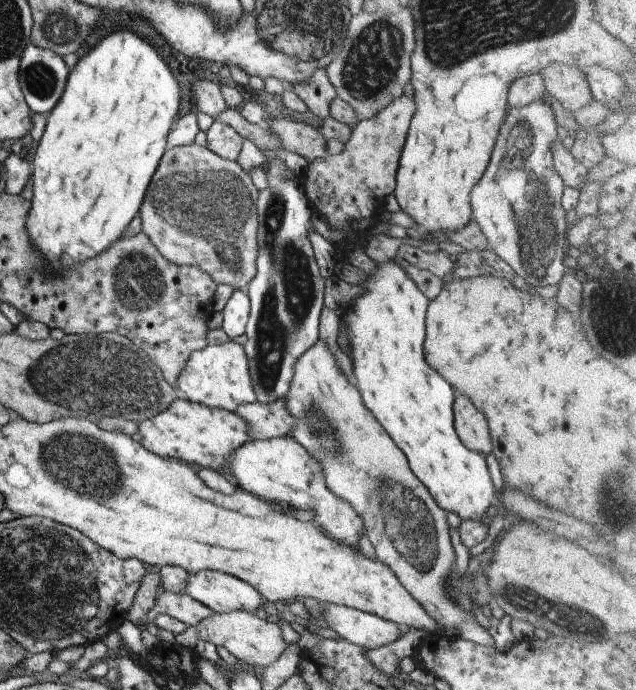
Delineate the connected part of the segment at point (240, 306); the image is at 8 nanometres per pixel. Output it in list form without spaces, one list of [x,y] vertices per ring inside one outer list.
[[[233,290],[221,312],[221,329],[232,341],[243,335],[249,315],[249,300],[245,291]]]

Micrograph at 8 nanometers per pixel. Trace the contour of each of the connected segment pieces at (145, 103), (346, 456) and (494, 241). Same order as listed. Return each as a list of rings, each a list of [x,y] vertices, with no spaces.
[[[113,32],[95,44],[65,78],[63,92],[51,108],[31,158],[31,208],[25,220],[27,236],[51,272],[73,268],[121,237],[125,226],[137,215],[145,188],[169,148],[167,143],[179,110],[179,88],[175,77],[157,50],[134,32]]]
[[[317,338],[317,342],[307,348],[293,366],[289,389],[283,396],[285,408],[293,416],[295,427],[291,430],[290,437],[309,454],[313,456],[323,468],[323,482],[327,490],[341,498],[345,504],[363,521],[365,536],[373,546],[375,556],[381,564],[385,564],[395,574],[399,584],[409,592],[413,600],[421,604],[421,608],[431,616],[441,632],[437,636],[449,638],[458,637],[460,640],[479,644],[485,647],[494,647],[491,636],[476,622],[474,616],[465,614],[449,596],[447,592],[447,574],[454,566],[453,548],[449,542],[449,526],[443,512],[423,484],[413,476],[409,469],[403,452],[393,444],[391,438],[383,431],[377,420],[367,411],[362,404],[359,392],[353,383],[341,374],[333,352]]]
[[[539,99],[521,108],[510,108],[499,128],[493,149],[483,176],[469,192],[471,221],[479,226],[488,249],[495,252],[516,276],[521,276],[529,286],[529,291],[538,287],[557,285],[565,273],[562,259],[567,246],[567,216],[564,216],[559,202],[563,184],[551,162],[551,142],[558,139],[555,120],[549,104]]]

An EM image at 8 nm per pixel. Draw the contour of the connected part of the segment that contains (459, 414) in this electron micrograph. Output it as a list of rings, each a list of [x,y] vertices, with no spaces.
[[[463,394],[455,396],[452,416],[455,433],[467,450],[473,450],[483,457],[491,453],[491,438],[485,418]]]

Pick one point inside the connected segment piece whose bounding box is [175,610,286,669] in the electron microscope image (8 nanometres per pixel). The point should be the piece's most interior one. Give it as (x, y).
(257, 643)

